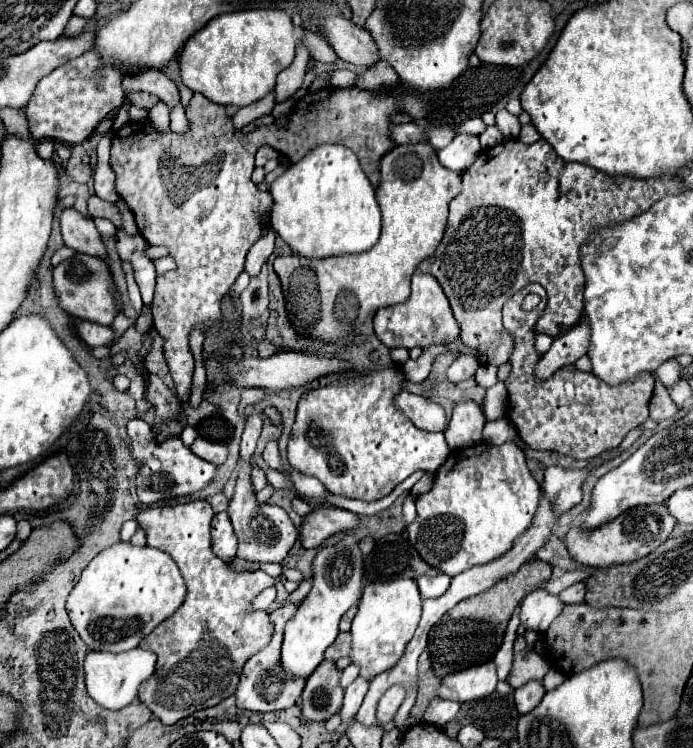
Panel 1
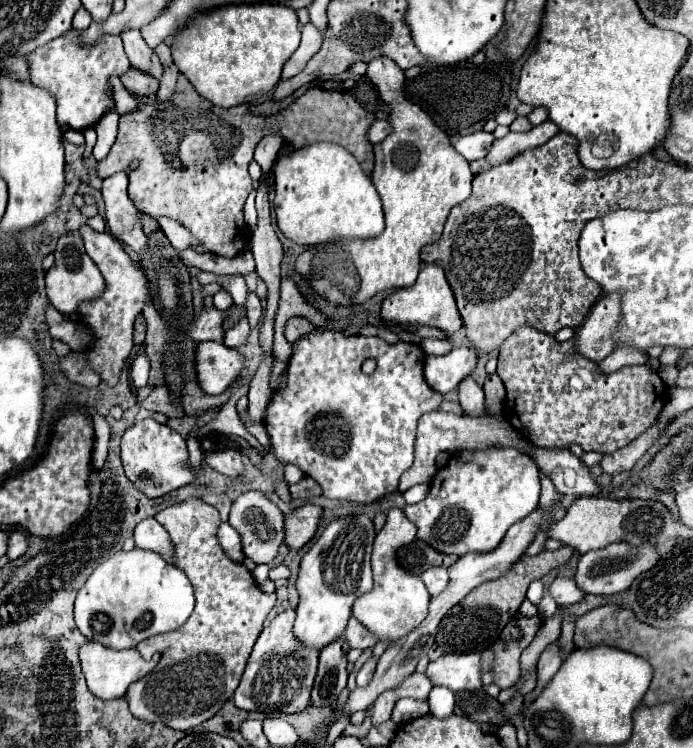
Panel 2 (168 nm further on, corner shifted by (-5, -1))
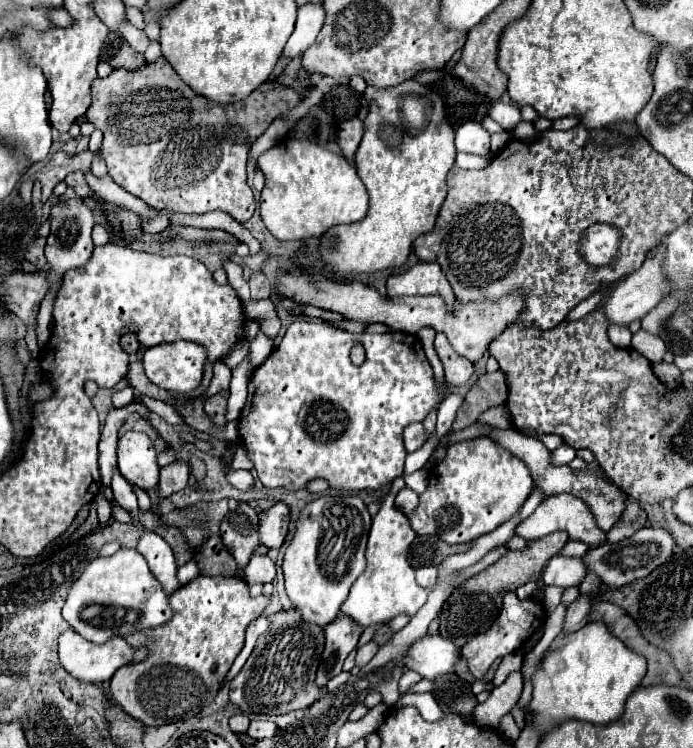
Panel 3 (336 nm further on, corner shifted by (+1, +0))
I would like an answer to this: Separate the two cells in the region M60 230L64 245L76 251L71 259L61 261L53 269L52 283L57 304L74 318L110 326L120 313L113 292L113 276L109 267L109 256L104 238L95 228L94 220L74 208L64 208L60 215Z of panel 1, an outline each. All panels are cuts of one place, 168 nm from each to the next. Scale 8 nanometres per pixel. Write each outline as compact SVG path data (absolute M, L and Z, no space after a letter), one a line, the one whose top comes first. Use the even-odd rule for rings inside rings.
M64 208L60 215L60 230L64 245L78 253L100 257L109 264L104 238L95 228L94 220L74 208Z
M76 252L71 259L61 261L53 269L53 289L57 304L74 318L110 326L115 316L120 313L116 307L113 292L113 276L109 267L100 257Z

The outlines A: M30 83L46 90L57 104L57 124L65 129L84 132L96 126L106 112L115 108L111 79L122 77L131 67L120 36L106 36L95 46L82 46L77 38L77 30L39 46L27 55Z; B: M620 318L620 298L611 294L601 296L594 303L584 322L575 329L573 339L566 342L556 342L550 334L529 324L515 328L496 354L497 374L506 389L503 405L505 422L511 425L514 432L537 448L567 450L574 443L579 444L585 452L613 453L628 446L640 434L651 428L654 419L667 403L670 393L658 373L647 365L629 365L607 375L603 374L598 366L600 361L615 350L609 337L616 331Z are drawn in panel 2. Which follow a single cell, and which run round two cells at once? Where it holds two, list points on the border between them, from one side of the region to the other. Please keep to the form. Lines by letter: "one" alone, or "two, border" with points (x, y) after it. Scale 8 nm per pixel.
A: one
B: two, border (573, 339), (572, 345), (575, 351), (597, 363)

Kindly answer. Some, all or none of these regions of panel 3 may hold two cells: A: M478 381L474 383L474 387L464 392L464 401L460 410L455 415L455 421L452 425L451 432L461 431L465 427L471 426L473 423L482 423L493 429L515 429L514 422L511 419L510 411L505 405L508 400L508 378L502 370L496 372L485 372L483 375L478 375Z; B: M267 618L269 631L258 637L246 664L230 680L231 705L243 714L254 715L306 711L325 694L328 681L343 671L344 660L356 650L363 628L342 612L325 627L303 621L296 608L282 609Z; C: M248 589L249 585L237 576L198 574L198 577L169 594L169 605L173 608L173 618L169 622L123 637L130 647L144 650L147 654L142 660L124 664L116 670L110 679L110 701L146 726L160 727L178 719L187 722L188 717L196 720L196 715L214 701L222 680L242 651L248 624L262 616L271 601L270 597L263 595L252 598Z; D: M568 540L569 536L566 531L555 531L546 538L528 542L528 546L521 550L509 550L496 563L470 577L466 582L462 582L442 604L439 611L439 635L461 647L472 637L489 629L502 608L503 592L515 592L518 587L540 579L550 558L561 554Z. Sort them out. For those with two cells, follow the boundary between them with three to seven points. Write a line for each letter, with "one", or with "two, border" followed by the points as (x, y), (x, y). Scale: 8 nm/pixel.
A: two, border (504, 405), (499, 404), (484, 410), (477, 417), (477, 421)
B: two, border (323, 627), (324, 646), (315, 672), (315, 682), (323, 689)
C: one
D: one

